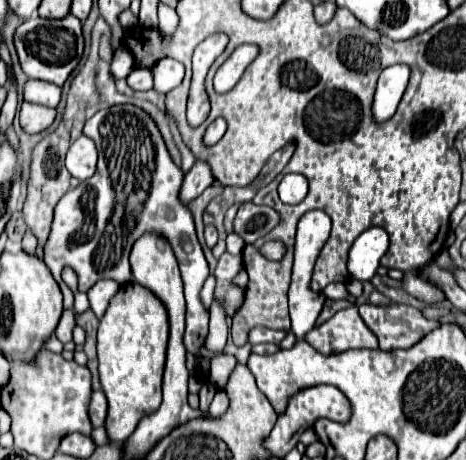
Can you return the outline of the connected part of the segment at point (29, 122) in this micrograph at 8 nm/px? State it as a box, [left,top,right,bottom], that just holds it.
[19,102,57,134]

